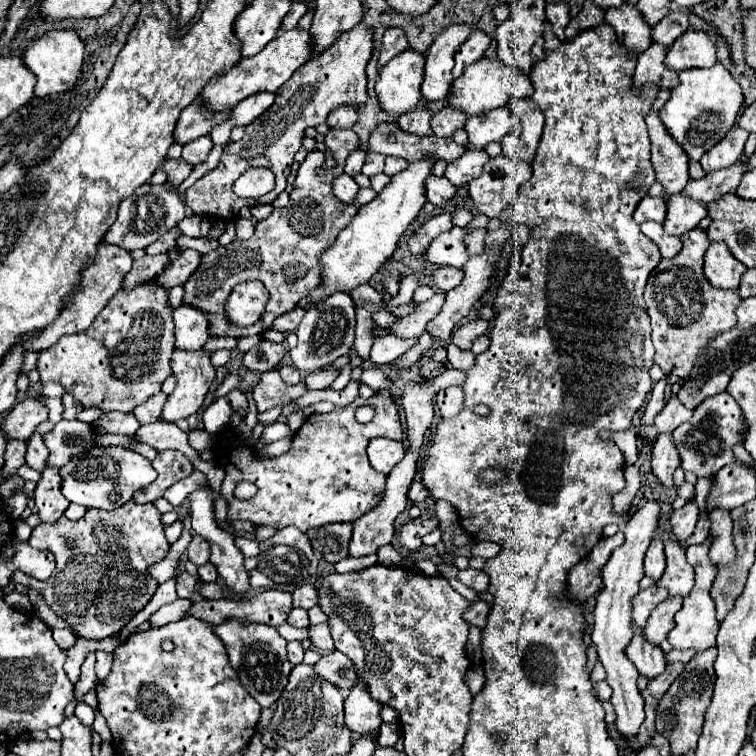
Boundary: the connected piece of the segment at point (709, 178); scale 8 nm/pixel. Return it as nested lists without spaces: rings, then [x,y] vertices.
[[[744,157],[740,163],[736,163],[732,167],[708,173],[708,175],[704,175],[698,181],[690,179],[688,185],[686,185],[686,189],[682,193],[686,193],[688,197],[694,197],[696,201],[702,201],[704,205],[710,205],[712,201],[716,201],[724,193],[730,193],[730,191],[738,189],[740,179],[748,171],[746,161],[748,161],[748,157]]]

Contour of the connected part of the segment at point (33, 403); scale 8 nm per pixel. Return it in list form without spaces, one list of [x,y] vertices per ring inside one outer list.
[[[24,397],[6,415],[2,427],[10,439],[28,439],[44,421],[48,421],[46,405],[38,397]]]

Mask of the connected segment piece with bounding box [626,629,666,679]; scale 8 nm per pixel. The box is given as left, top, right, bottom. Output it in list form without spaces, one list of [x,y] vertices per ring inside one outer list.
[[[644,631],[634,633],[630,645],[626,647],[626,657],[636,665],[636,669],[640,673],[644,673],[648,679],[656,677],[658,673],[662,673],[662,669],[666,667],[666,659],[664,659],[664,651],[656,645],[650,645],[650,641],[644,637]]]

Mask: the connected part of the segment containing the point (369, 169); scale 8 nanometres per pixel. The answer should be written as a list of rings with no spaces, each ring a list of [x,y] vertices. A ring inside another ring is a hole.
[[[368,151],[366,163],[364,163],[364,167],[362,167],[362,173],[368,175],[368,177],[372,177],[372,175],[376,175],[376,173],[382,173],[382,171],[384,171],[384,159],[386,159],[386,157],[382,157],[380,153]]]

